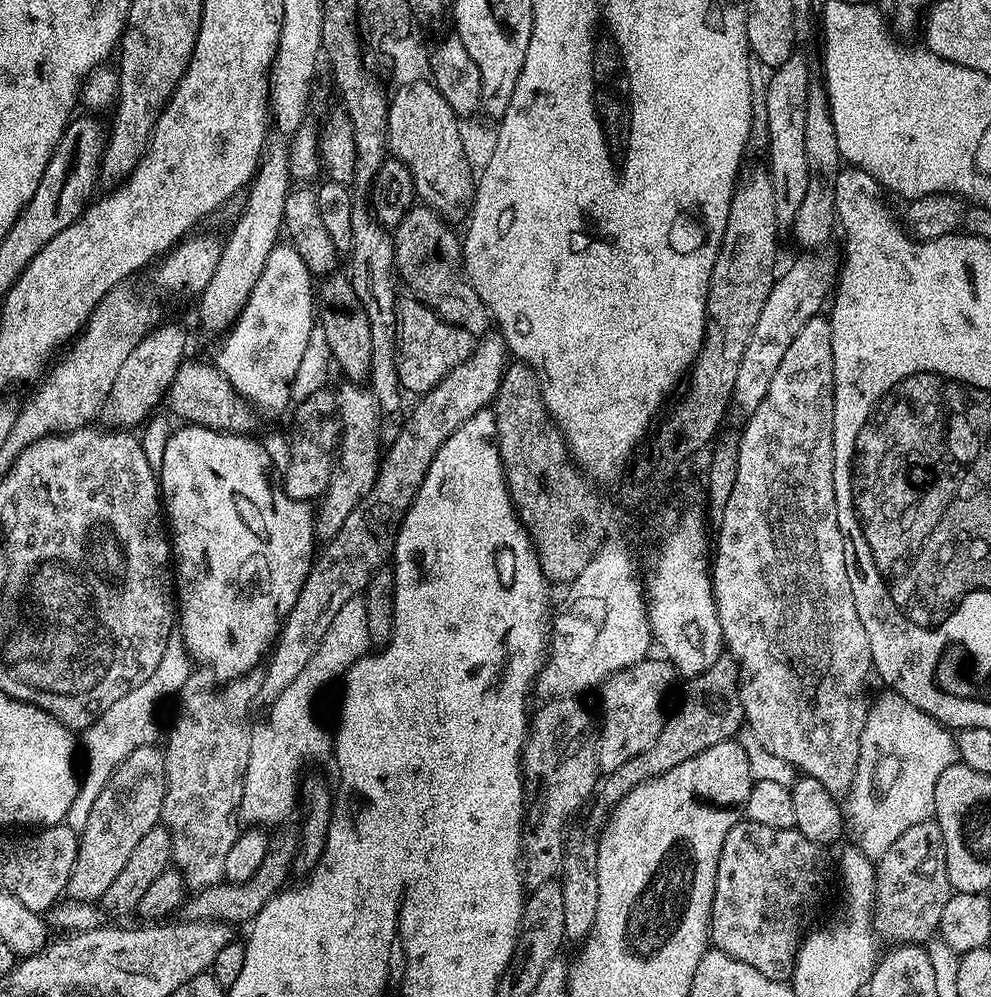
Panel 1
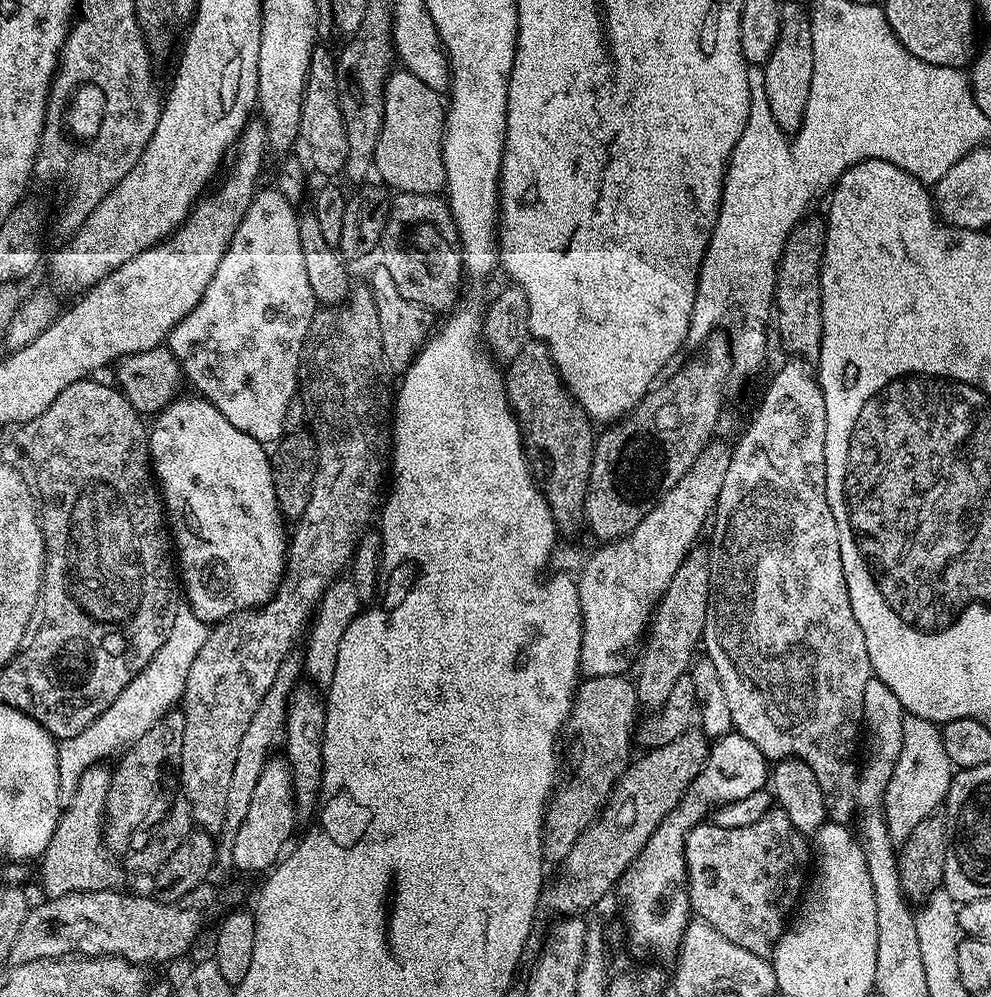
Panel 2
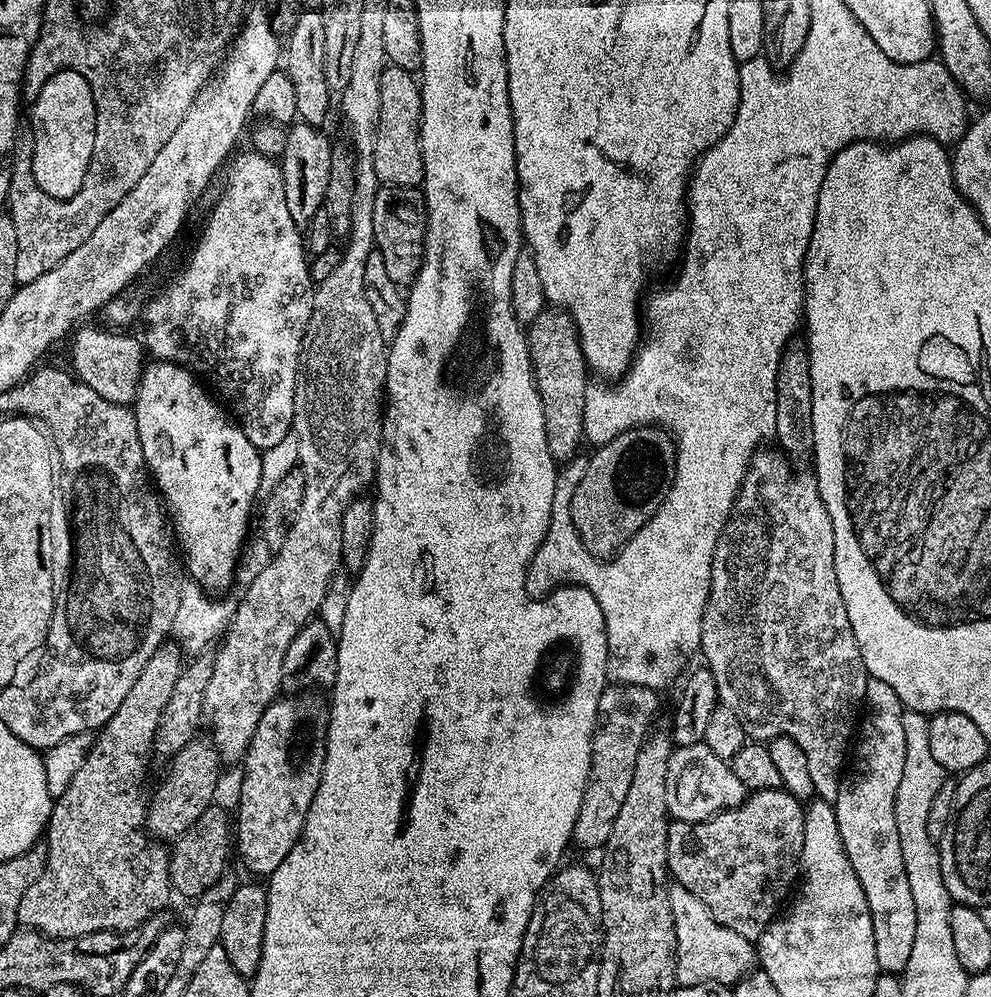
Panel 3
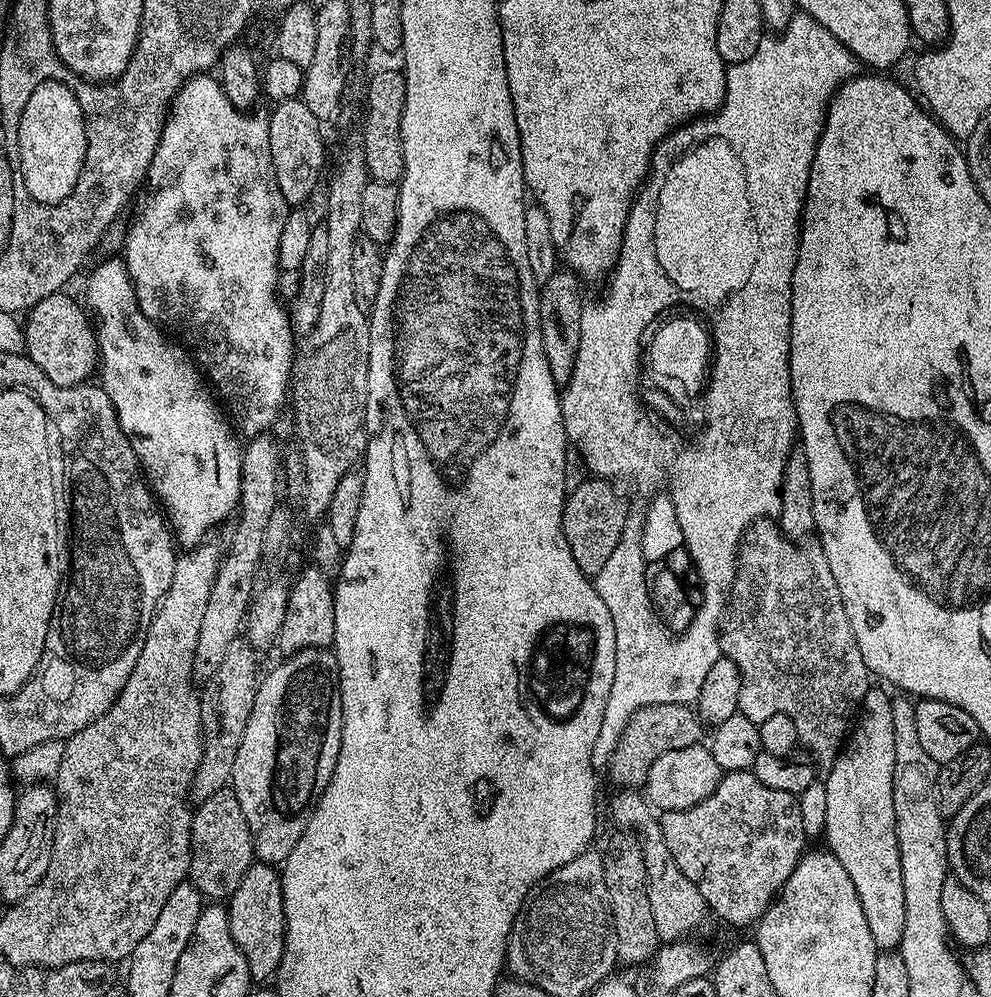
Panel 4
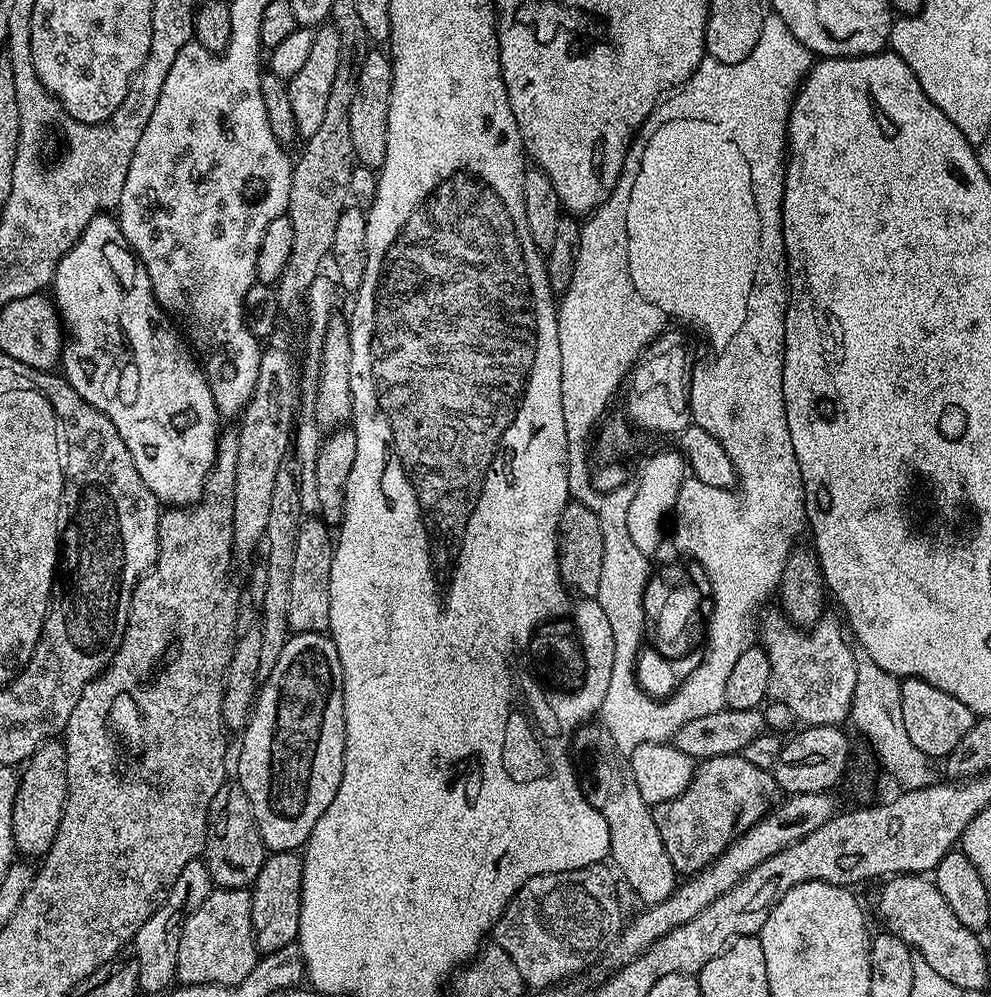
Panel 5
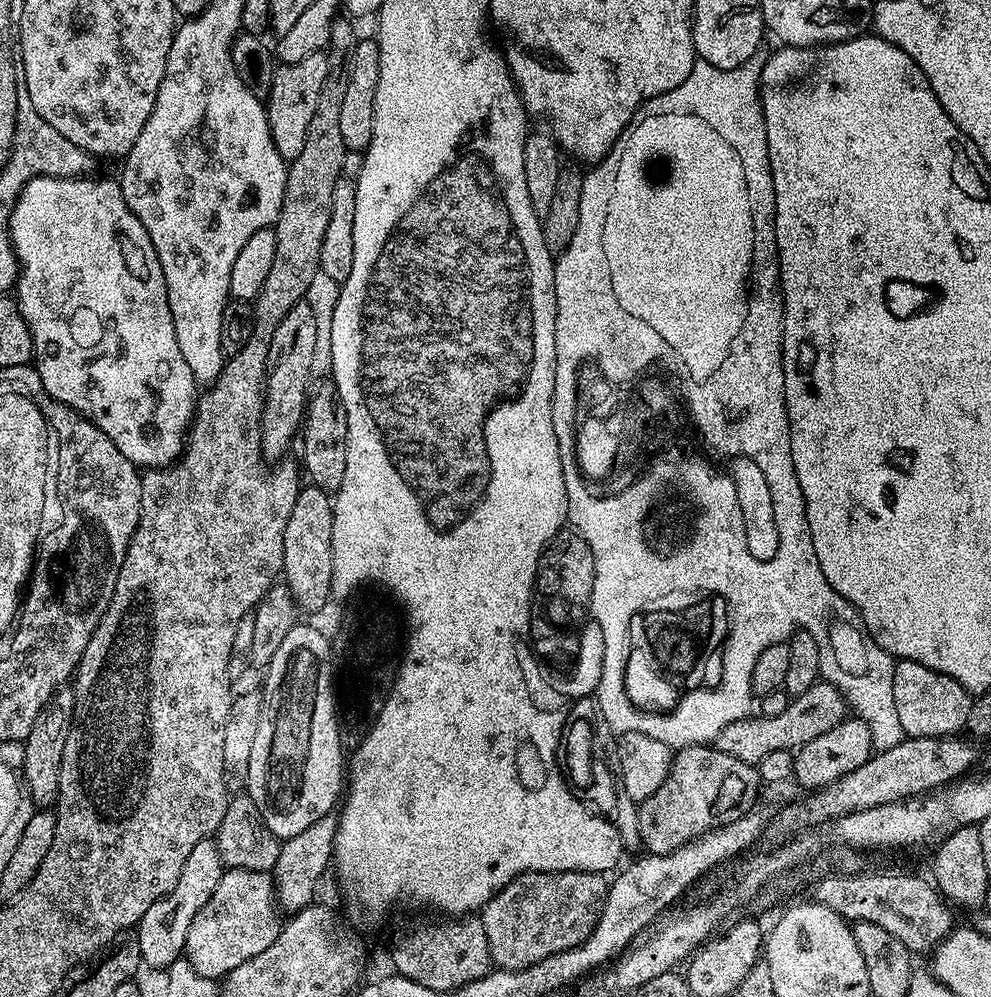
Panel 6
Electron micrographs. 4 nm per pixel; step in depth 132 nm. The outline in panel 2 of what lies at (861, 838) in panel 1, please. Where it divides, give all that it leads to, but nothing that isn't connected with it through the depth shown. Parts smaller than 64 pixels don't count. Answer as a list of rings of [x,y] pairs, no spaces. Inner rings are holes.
[[[905,715],[902,750],[884,795],[884,817],[892,841],[902,842],[910,838],[910,830],[914,830],[922,818],[933,815],[939,809],[936,808],[939,804],[941,807],[947,801],[953,775],[954,765],[950,758],[946,758],[946,746],[942,746],[940,728],[931,720]]]

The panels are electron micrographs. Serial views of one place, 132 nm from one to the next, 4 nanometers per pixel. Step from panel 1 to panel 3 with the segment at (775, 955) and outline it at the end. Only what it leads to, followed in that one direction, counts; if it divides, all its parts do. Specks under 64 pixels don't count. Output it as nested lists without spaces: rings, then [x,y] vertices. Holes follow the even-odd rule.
[[[781,787],[761,788],[753,791],[737,808],[720,812],[708,820],[672,820],[668,826],[671,879],[686,886],[690,894],[702,898],[706,910],[710,910],[722,926],[734,930],[734,934],[742,934],[742,938],[759,941],[797,883],[804,809],[801,801]]]

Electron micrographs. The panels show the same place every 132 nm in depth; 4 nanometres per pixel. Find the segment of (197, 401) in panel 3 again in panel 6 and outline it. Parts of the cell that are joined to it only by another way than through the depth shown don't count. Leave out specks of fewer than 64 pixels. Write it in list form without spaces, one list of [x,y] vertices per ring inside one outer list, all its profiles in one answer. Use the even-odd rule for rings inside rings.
[[[35,176],[20,191],[20,195],[16,197],[16,205],[12,211],[12,217],[8,220],[8,234],[12,238],[12,250],[16,254],[16,263],[20,269],[14,285],[14,299],[20,308],[20,313],[24,316],[24,321],[28,323],[28,329],[32,335],[32,355],[34,357],[34,367],[37,374],[42,378],[42,386],[50,395],[58,402],[62,402],[66,406],[70,406],[76,412],[80,412],[90,422],[94,422],[94,426],[98,426],[98,430],[102,430],[102,434],[106,434],[106,438],[110,438],[110,442],[114,442],[114,446],[118,446],[121,454],[132,464],[139,466],[141,469],[150,468],[166,468],[176,463],[180,458],[181,452],[184,451],[188,429],[192,423],[192,418],[196,414],[196,401],[198,399],[198,385],[194,374],[190,374],[190,366],[186,366],[186,358],[182,358],[182,350],[178,350],[178,338],[174,330],[174,318],[170,314],[170,306],[168,305],[168,295],[166,294],[166,282],[162,274],[162,266],[158,262],[158,254],[154,250],[154,242],[150,238],[150,234],[146,230],[146,226],[142,226],[142,222],[138,222],[138,218],[130,210],[130,206],[126,206],[124,195],[120,189],[119,183],[115,179],[112,180],[88,180],[92,178],[77,178],[74,176]]]

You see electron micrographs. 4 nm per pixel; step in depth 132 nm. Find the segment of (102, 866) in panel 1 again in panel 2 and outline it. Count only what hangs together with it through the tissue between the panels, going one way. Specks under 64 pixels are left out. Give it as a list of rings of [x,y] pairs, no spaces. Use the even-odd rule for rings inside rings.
[[[171,710],[146,734],[129,744],[119,757],[121,760],[112,772],[104,811],[104,842],[113,853],[127,853],[128,843],[139,828],[155,826],[162,817],[168,815],[174,799],[172,788],[174,792],[178,784],[183,729],[183,711]]]

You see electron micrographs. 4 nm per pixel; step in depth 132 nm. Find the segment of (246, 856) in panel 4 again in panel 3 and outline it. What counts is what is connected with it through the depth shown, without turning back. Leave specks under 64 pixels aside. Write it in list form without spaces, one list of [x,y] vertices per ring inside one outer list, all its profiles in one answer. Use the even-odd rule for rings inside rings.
[[[213,806],[202,810],[198,822],[190,826],[170,848],[168,857],[168,869],[170,870],[170,882],[177,893],[195,898],[202,895],[210,886],[214,886],[226,874],[224,863],[228,860],[228,848],[230,852],[230,837],[234,832],[234,820],[224,808]]]

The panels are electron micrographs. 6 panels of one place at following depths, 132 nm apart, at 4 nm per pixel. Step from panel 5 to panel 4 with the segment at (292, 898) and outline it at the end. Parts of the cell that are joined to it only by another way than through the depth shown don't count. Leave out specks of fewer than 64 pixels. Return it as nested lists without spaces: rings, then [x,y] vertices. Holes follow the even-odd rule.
[[[253,862],[242,874],[238,890],[228,897],[226,907],[230,934],[234,934],[234,942],[238,942],[238,950],[242,950],[246,966],[250,966],[253,981],[271,981],[280,969],[284,953],[284,903],[279,871],[271,864]]]

